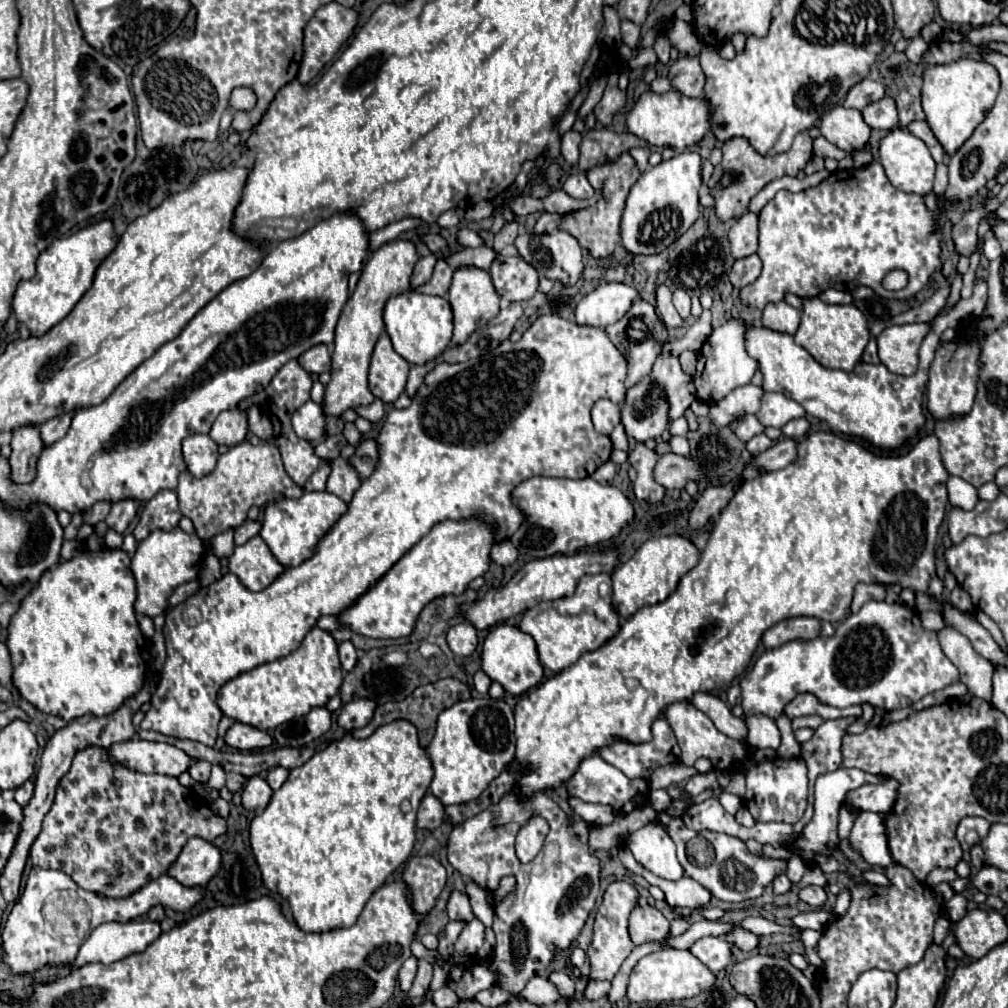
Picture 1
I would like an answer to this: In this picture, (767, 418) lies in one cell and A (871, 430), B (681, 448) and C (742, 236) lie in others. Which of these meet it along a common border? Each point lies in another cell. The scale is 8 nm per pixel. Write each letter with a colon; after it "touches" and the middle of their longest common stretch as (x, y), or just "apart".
A: touches (790, 398)
B: apart
C: apart

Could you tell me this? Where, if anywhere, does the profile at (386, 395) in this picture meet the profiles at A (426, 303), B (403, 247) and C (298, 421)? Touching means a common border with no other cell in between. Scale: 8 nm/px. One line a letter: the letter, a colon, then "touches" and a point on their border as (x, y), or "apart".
A: touches (395, 349)
B: touches (369, 366)
C: apart

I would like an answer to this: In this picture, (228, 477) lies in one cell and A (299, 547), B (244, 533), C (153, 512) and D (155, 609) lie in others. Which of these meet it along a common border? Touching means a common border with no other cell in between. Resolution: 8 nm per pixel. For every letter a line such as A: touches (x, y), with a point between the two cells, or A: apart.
A: touches (283, 497)
B: touches (240, 524)
C: touches (178, 502)
D: touches (200, 538)

